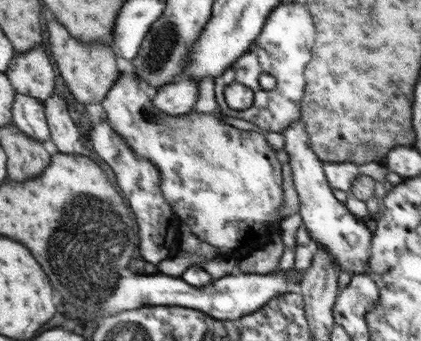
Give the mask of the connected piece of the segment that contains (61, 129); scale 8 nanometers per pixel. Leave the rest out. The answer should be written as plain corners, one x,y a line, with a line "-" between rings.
60,95
44,100
47,125
50,132
50,144
54,150
63,154
72,154
74,147
78,145
78,129
74,127
72,119
68,117
66,103
60,99

